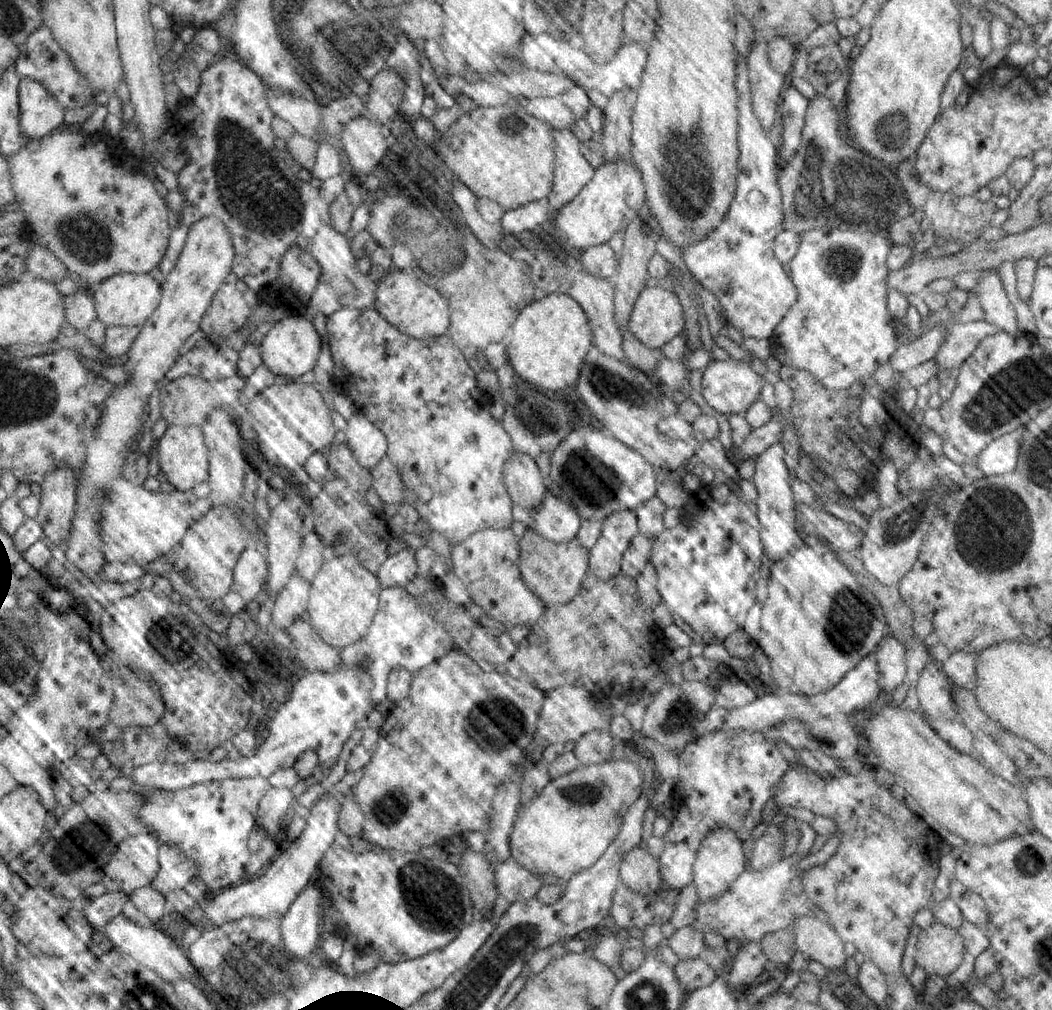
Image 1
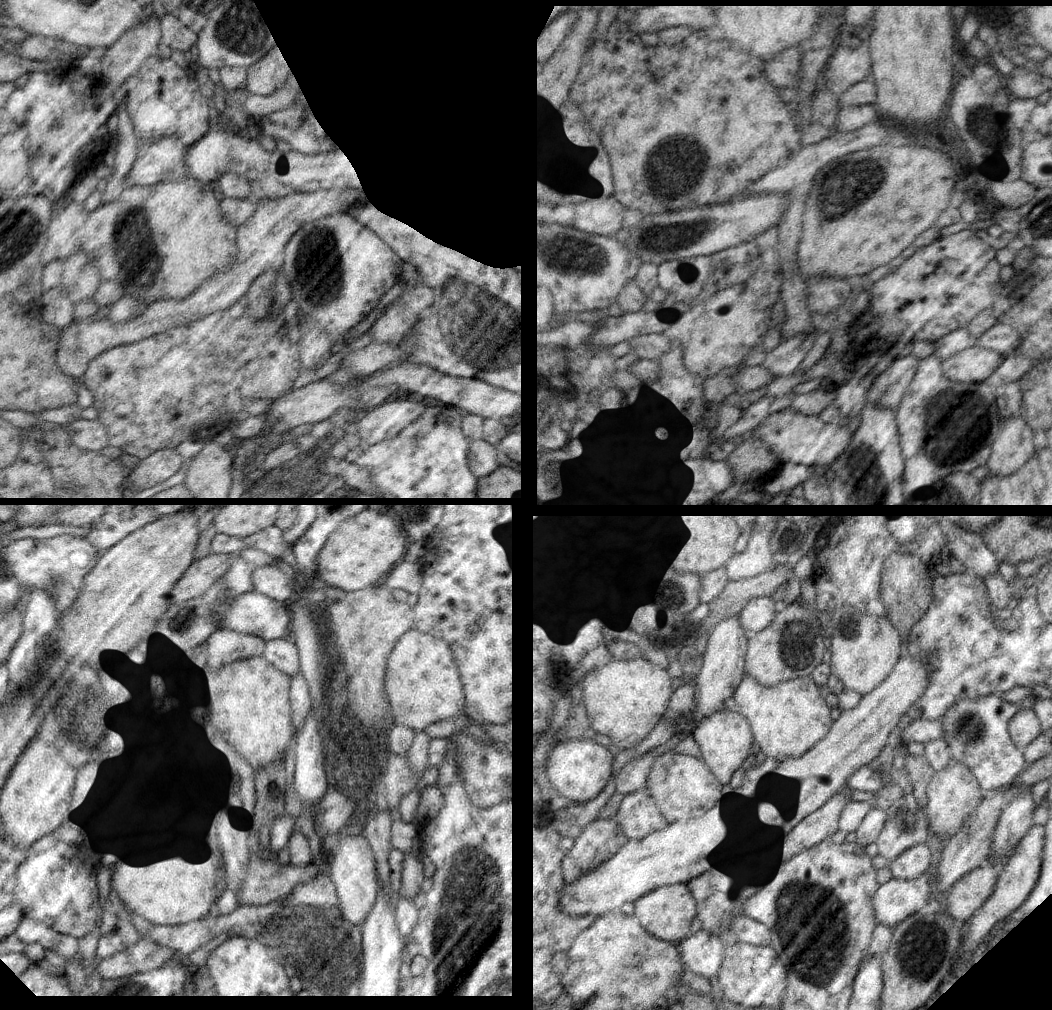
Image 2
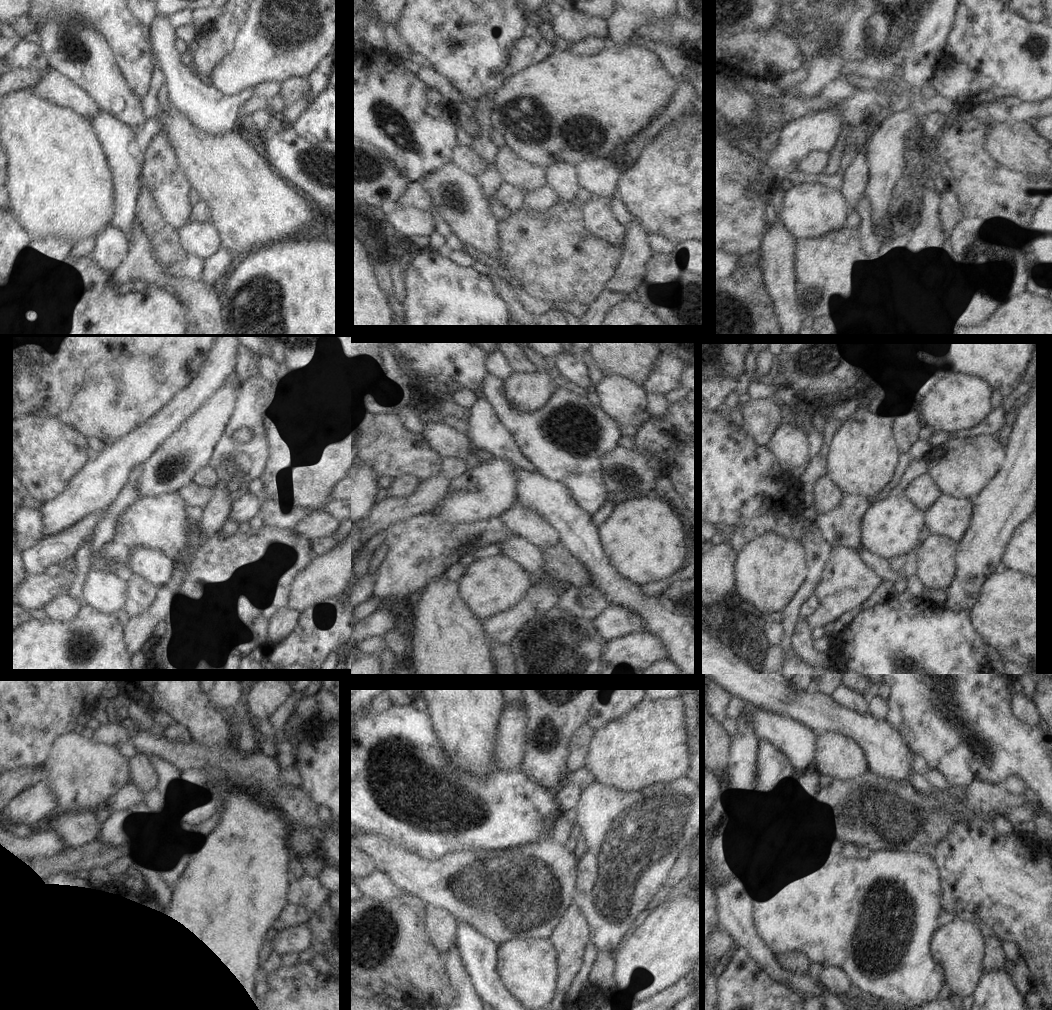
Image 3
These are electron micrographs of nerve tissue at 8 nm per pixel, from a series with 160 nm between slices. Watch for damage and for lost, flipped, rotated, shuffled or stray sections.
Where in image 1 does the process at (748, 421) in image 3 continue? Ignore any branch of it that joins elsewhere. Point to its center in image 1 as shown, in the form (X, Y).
(386, 481)

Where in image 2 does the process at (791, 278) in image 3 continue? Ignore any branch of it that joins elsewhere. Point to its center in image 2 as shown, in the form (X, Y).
(155, 468)

